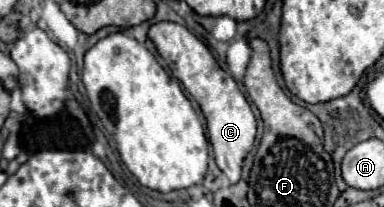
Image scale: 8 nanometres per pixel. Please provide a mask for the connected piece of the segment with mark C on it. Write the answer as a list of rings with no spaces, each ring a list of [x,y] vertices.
[[[158,22],[150,26],[148,36],[154,42],[158,54],[166,60],[174,78],[178,78],[188,90],[188,94],[200,104],[206,118],[208,140],[214,150],[216,164],[226,174],[230,184],[238,184],[242,176],[244,156],[248,156],[248,152],[252,150],[256,136],[256,118],[250,110],[248,100],[238,90],[234,78],[218,66],[208,46],[200,42],[188,28],[174,22]]]

